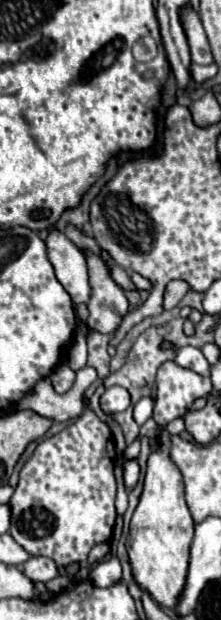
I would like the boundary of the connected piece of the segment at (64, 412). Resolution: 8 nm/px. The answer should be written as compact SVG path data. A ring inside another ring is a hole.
M88 365L88 367L76 372L74 387L62 395L52 389L48 379L42 379L36 383L36 387L30 393L26 393L20 399L20 403L17 403L17 409L32 409L32 411L36 411L44 417L48 415L50 419L56 419L56 421L76 419L82 409L84 391L96 379L98 379L96 369Z

